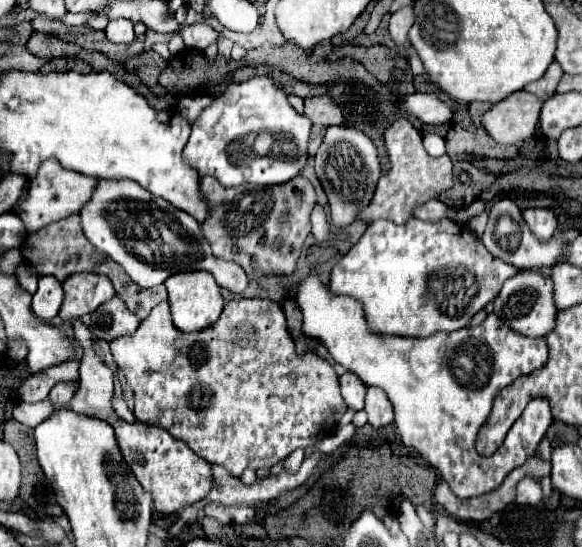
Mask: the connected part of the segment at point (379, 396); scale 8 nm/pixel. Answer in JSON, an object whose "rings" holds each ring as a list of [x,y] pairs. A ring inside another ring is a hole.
{"rings":[[[377,387],[367,389],[365,411],[369,415],[369,425],[373,425],[375,429],[385,427],[385,425],[389,425],[393,421],[393,407],[391,407],[385,391],[381,391]]]}

